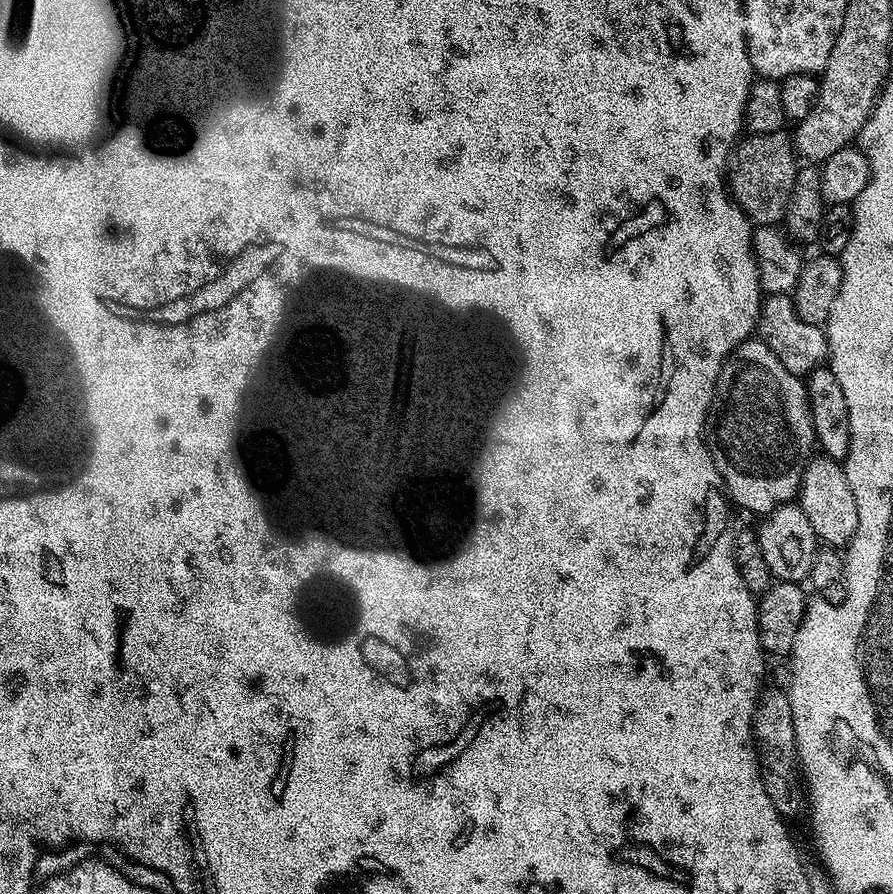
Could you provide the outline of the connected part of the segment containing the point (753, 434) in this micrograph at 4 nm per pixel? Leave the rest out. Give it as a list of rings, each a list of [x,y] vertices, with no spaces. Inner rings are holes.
[[[745,340],[724,361],[720,381],[716,384],[706,439],[708,447],[712,449],[714,466],[718,466],[718,474],[724,479],[724,487],[735,507],[737,504],[748,512],[757,512],[757,517],[763,518],[779,504],[795,501],[800,495],[800,483],[808,461],[818,448],[805,381],[790,374],[790,370],[778,362],[770,346],[766,346],[763,340]]]

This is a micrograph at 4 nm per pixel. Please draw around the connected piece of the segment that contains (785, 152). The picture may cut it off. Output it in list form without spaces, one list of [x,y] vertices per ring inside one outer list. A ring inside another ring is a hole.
[[[787,131],[762,132],[743,139],[734,153],[730,164],[730,175],[726,184],[733,201],[743,210],[756,226],[776,226],[788,215],[788,203],[792,197],[798,153],[794,140]]]

